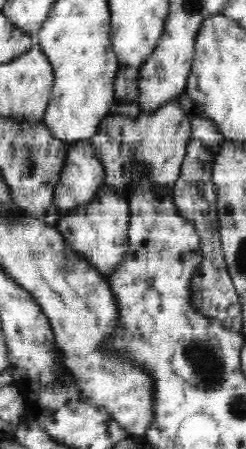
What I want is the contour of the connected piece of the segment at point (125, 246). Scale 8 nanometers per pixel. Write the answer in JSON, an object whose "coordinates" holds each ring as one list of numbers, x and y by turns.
{"coordinates":[[104,185,99,196,90,204,72,208,62,214,56,227,73,251,108,281,130,252,129,221,130,208,127,199]]}

